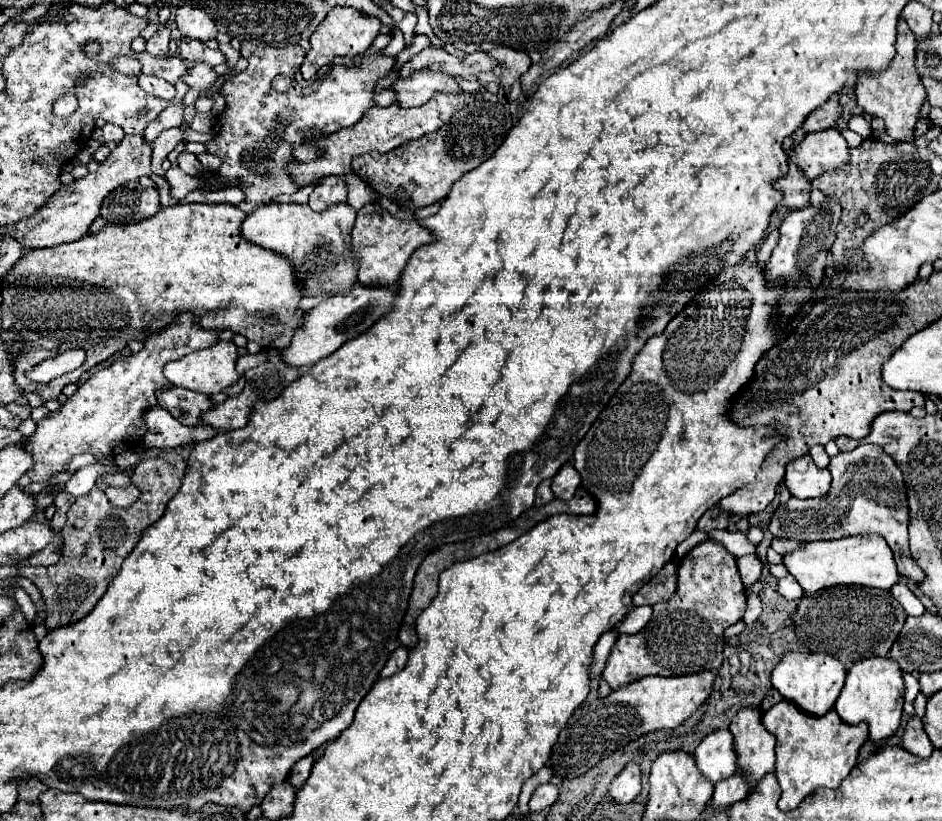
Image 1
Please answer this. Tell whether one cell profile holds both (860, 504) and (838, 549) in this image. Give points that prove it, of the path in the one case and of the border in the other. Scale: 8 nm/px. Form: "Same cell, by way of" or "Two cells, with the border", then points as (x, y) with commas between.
Two cells, with the border (804, 543), (807, 541), (839, 540), (857, 535), (882, 536), (894, 553), (894, 560), (901, 577)

